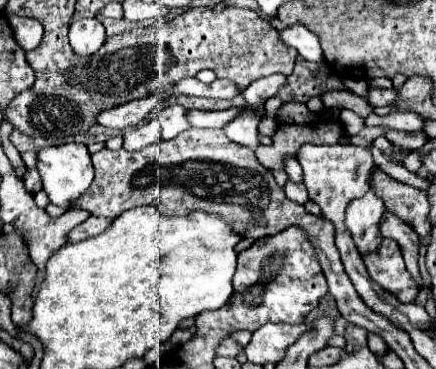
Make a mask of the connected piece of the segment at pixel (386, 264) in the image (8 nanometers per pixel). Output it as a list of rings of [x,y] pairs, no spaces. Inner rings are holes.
[[[385,238],[377,252],[365,256],[365,266],[371,278],[381,284],[381,288],[393,292],[401,302],[413,302],[417,298],[419,286],[407,272],[397,242]]]

